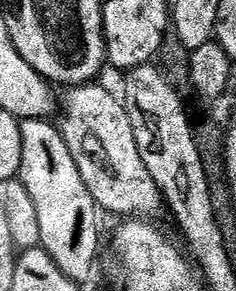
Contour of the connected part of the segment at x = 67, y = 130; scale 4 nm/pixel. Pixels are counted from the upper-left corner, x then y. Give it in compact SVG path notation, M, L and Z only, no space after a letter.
M100 84L73 86L65 93L68 95L62 98L64 119L58 122L60 135L66 140L74 162L82 172L82 180L86 180L86 186L90 188L101 211L124 214L120 216L152 216L162 206L160 189L158 184L154 184L154 176L150 176L142 160L142 152L138 152L138 140L134 140L134 128L130 124L127 105L119 97L116 99L106 87L96 85Z

